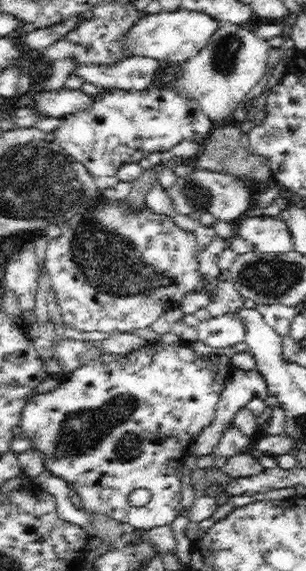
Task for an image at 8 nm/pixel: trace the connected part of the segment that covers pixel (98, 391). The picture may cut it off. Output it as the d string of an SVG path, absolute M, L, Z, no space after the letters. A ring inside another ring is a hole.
M183 340L174 343L146 344L127 354L102 354L84 360L81 367L66 375L56 387L46 393L30 397L21 411L18 423L19 435L32 441L32 445L44 456L47 471L64 478L72 485L82 499L86 511L111 513L124 525L132 524L144 530L170 525L180 517L186 517L189 511L182 505L179 477L152 477L154 469L164 465L158 461L152 463L150 453L140 451L140 441L154 441L154 435L172 435L180 433L184 439L196 437L212 426L216 421L224 387L236 369L256 369L256 357L250 351L238 353L233 346L212 347L198 340L186 343ZM136 489L148 489L151 499L142 507L135 507L130 502L130 493Z

